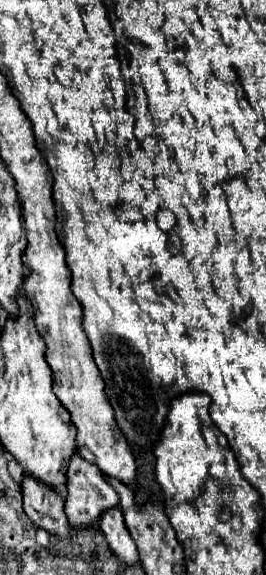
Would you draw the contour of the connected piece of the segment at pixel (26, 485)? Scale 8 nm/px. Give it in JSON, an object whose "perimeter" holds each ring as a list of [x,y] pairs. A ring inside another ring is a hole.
{"perimeter":[[[23,475],[21,491],[23,509],[37,527],[47,529],[49,533],[67,535],[69,521],[63,509],[65,501],[53,487],[45,487],[39,479],[33,479],[33,475]]]}

